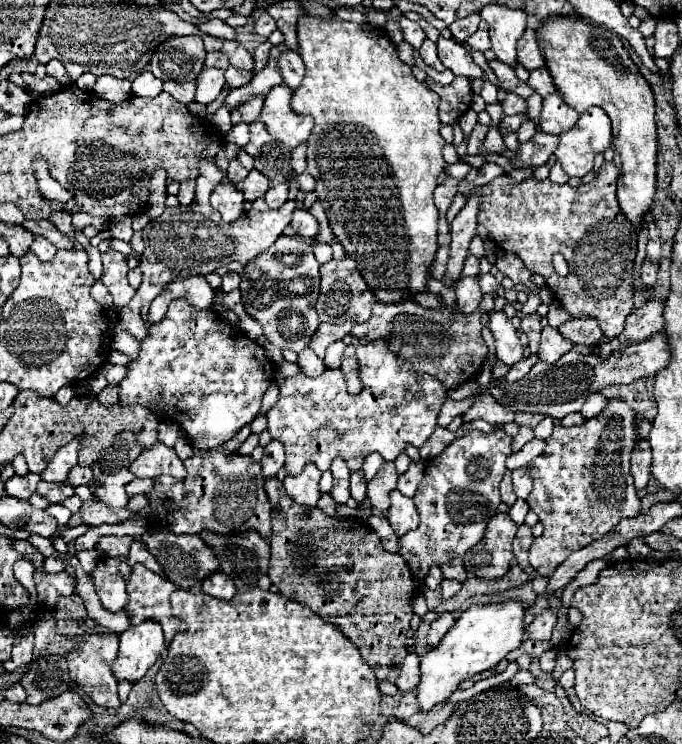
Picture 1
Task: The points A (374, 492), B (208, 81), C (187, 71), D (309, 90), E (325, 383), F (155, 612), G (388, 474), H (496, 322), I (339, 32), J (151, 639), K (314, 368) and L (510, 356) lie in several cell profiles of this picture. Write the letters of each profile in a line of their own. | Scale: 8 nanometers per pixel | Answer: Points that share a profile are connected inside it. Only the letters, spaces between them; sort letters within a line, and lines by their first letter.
A G
B
C
D I
E
F
H L
J
K

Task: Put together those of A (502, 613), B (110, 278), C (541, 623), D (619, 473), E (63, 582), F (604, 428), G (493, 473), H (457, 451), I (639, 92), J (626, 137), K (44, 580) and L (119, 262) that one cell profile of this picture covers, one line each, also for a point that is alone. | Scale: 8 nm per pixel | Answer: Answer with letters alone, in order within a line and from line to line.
A
B L
C
D F
E K
G H
I J

